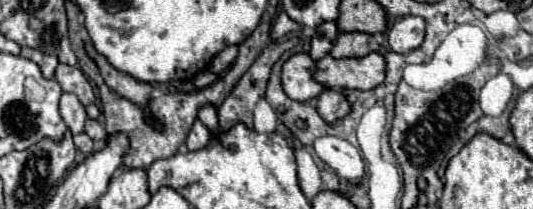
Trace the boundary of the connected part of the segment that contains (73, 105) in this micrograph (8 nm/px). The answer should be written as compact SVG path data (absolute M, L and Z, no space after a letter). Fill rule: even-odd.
M64 93L60 99L60 115L66 123L66 127L72 133L82 133L84 131L84 121L86 121L86 109L84 105L76 99L72 93Z

